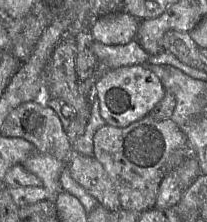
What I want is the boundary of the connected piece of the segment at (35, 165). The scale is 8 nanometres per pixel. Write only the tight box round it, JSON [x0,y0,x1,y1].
[23,152,65,202]

